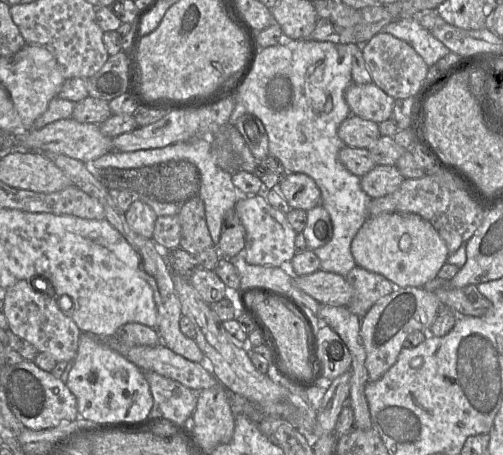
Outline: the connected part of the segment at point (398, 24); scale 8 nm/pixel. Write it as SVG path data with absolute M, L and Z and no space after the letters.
M414 18L394 20L386 25L381 32L406 41L429 67L451 52Z

